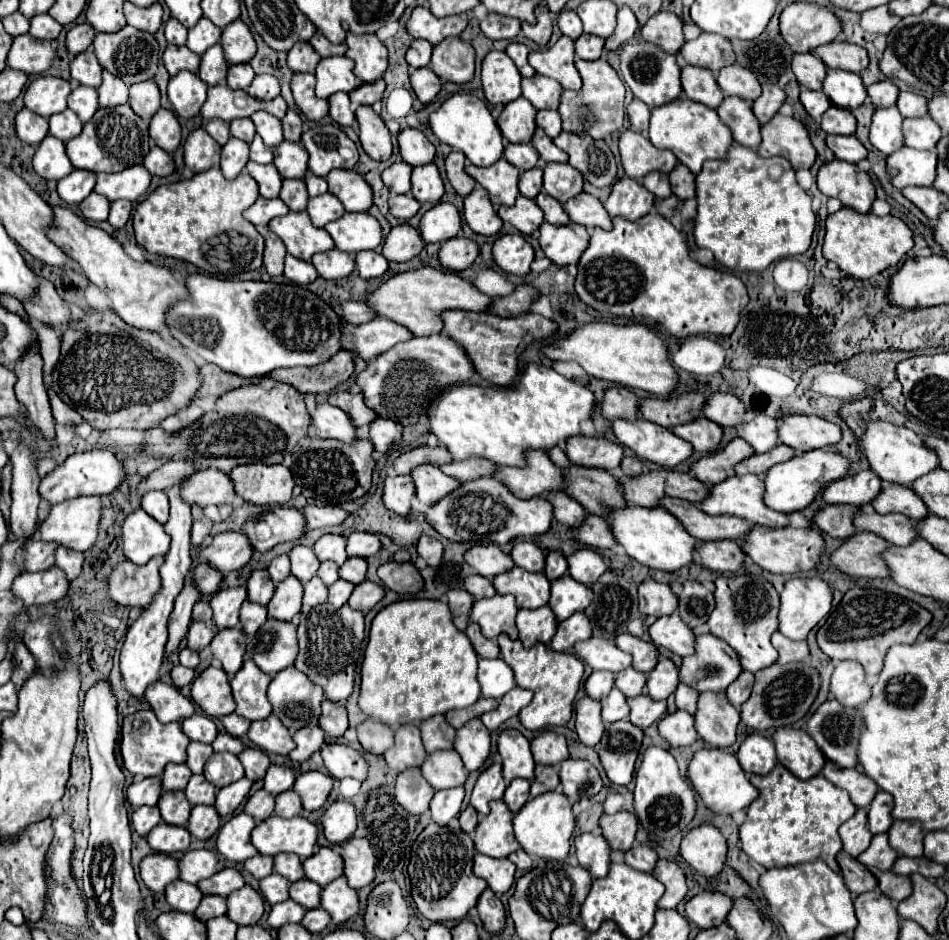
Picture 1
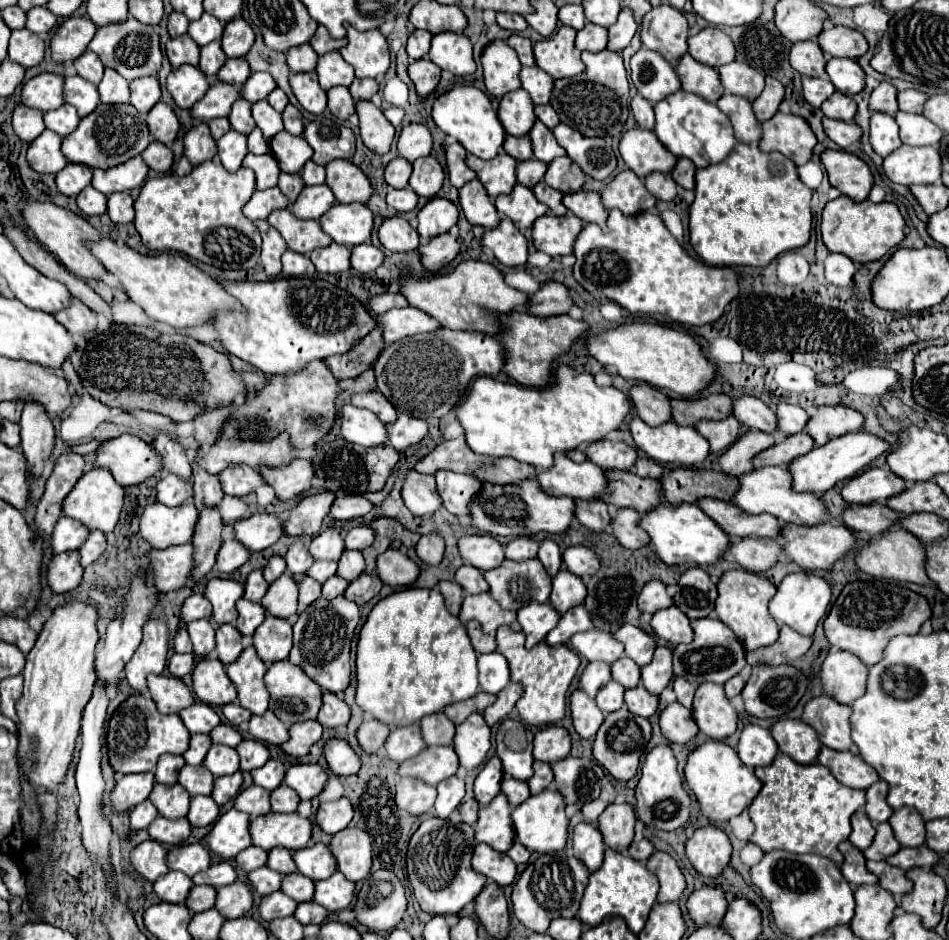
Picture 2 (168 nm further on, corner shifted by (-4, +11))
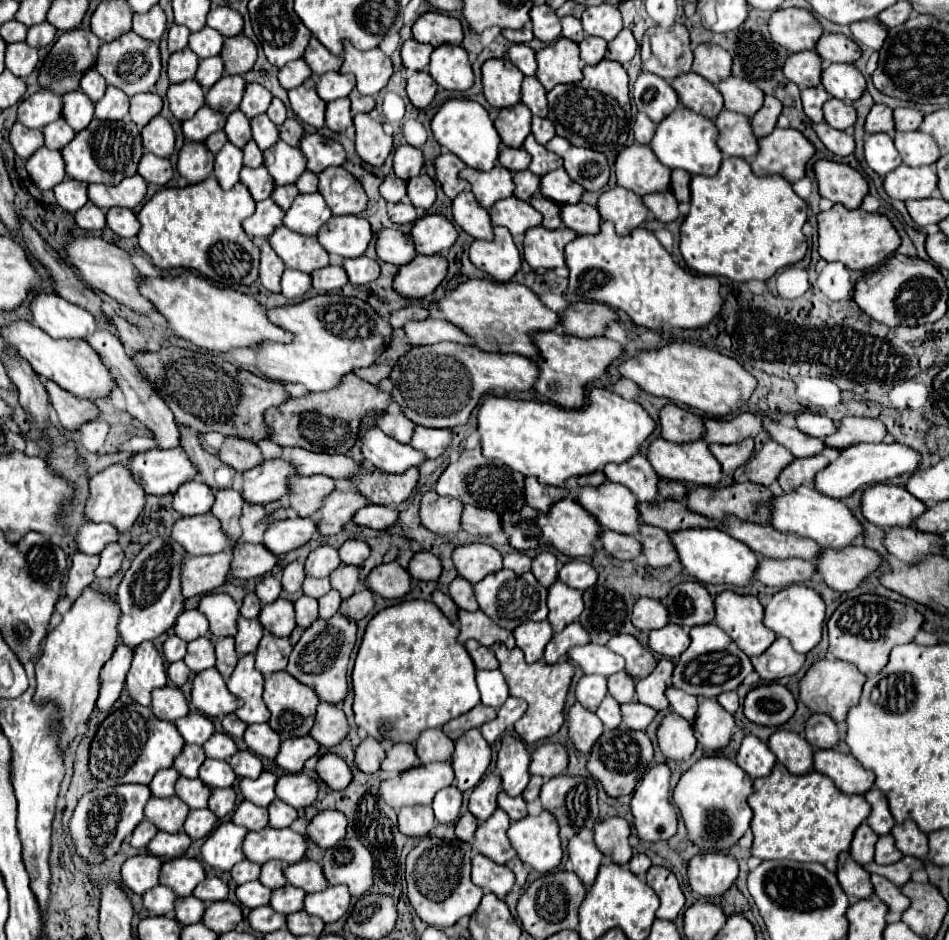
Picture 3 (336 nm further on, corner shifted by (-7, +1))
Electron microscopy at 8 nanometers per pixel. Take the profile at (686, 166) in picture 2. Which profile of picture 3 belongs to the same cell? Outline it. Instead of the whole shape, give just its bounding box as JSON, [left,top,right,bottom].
[670,169,692,203]

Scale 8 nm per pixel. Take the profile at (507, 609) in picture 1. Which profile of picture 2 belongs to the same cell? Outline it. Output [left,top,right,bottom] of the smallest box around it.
[459,591,521,633]

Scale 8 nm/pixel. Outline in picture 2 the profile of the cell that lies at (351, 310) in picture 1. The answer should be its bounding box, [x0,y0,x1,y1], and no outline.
[369,293,407,315]

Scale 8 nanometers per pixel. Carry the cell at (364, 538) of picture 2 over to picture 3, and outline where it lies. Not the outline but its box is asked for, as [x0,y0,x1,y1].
[338,539,370,567]

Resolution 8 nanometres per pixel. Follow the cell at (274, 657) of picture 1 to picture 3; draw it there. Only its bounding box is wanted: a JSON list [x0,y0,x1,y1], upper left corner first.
[256,631,292,677]

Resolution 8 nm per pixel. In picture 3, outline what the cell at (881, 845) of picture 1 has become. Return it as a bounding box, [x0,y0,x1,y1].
[876,835,904,865]

